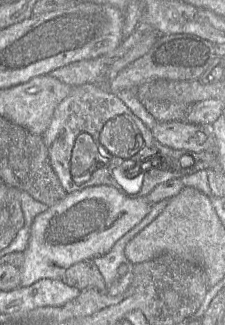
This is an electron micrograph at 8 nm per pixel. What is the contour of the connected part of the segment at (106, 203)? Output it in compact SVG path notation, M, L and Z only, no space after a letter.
M97 185L85 188L81 191L75 191L72 193L67 193L65 198L59 201L58 203L48 207L45 212L38 214L30 227L30 238L27 245L27 248L23 251L24 254L24 261L23 264L19 267L20 269L20 286L27 287L38 280L41 279L54 279L54 280L61 280L65 271L75 263L78 263L83 260L87 259L94 259L95 257L103 256L108 253L113 245L118 241L124 234L126 234L129 230L131 230L134 226L136 226L151 210L152 204L148 202L145 197L129 197L122 193L120 190L116 189L113 186L109 185Z

